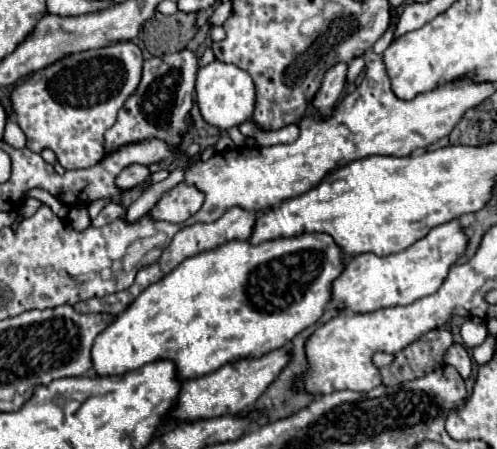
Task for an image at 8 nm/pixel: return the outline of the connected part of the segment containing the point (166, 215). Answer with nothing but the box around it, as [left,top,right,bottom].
[150,183,204,223]

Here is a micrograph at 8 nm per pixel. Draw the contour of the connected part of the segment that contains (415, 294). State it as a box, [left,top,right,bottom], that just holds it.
[332,221,466,313]

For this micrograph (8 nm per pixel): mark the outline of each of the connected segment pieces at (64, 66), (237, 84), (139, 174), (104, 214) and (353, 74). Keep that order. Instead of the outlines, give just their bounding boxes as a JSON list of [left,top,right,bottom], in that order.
[[10,41,142,170],[196,61,254,129],[116,165,150,189],[92,203,126,227],[346,57,364,83]]

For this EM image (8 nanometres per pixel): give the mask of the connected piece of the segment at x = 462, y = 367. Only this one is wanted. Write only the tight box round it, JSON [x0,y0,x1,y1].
[444,343,472,379]

